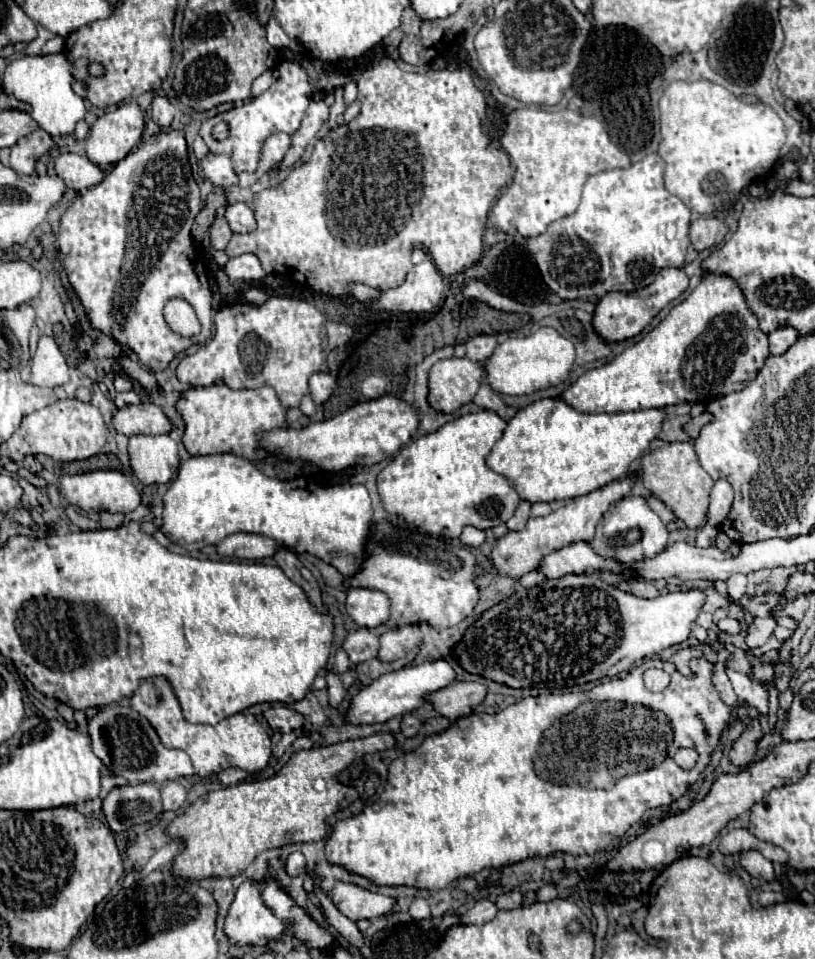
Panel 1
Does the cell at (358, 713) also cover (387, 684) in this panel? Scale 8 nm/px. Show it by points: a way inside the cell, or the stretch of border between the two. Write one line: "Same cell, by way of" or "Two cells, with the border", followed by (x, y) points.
Same cell, by way of (368, 695)

